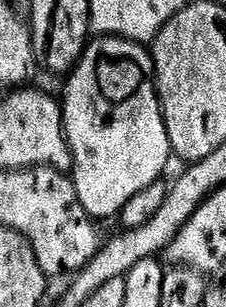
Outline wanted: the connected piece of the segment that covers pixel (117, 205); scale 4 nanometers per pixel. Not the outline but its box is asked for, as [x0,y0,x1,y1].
[60,37,172,219]

